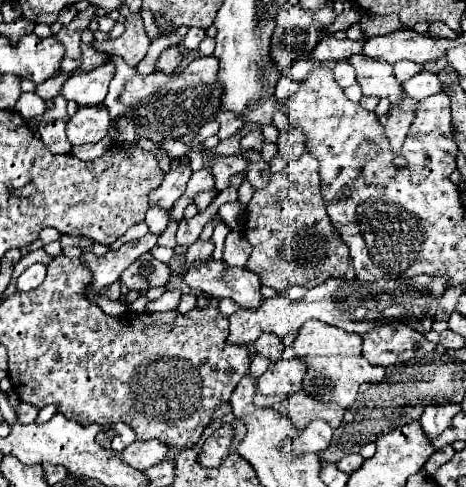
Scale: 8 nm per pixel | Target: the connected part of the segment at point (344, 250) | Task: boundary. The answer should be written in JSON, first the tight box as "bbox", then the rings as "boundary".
{"bbox":[247,154,355,294],"boundary":[[[303,154],[297,162],[285,166],[285,170],[271,174],[269,184],[255,192],[251,202],[247,204],[247,240],[253,240],[253,254],[247,260],[247,270],[259,274],[261,282],[265,286],[271,286],[277,290],[277,294],[285,294],[287,286],[299,284],[305,288],[313,288],[329,278],[355,278],[349,248],[341,240],[339,232],[331,224],[325,212],[325,204],[319,190],[319,164],[311,154]]]}

